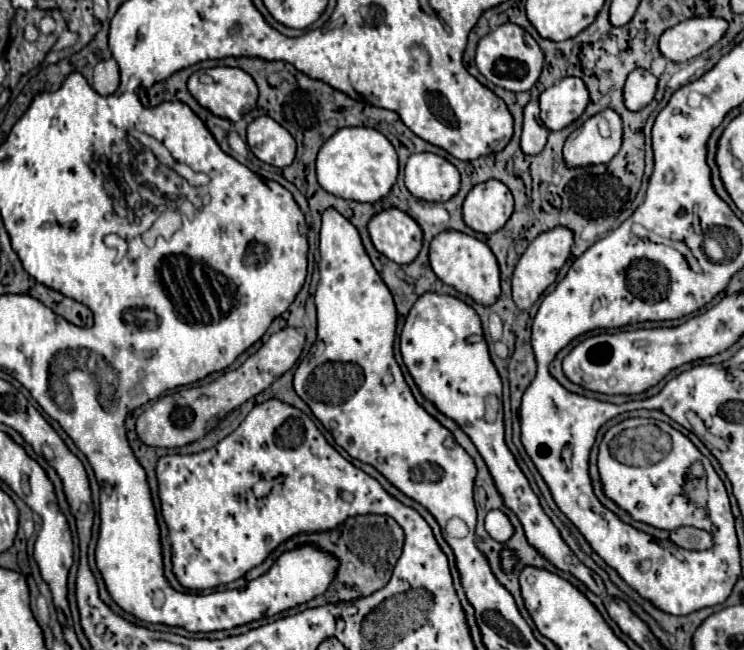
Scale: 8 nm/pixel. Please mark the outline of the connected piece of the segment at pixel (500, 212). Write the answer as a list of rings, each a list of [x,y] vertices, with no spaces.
[[[488,180],[474,186],[464,200],[464,222],[482,234],[498,232],[512,216],[514,200],[508,190],[498,180]]]

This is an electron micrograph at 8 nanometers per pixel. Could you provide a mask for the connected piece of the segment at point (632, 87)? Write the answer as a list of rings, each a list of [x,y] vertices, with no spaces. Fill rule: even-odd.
[[[636,68],[624,86],[624,102],[628,110],[642,110],[654,100],[658,88],[658,78],[644,68]]]

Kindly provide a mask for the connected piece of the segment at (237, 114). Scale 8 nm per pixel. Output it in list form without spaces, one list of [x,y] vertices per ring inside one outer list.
[[[216,66],[216,68],[206,68],[206,70],[196,70],[188,78],[188,90],[198,100],[200,106],[208,108],[214,116],[220,116],[220,118],[226,118],[226,120],[232,120],[232,122],[238,122],[258,102],[256,82],[242,68]]]

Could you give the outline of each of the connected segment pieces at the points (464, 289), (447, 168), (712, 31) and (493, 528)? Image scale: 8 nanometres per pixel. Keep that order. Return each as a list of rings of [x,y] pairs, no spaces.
[[[446,230],[438,234],[430,244],[430,264],[436,276],[448,284],[454,286],[460,294],[470,296],[474,302],[492,306],[500,296],[500,268],[498,260],[492,254],[492,250],[480,242],[478,238],[472,238],[468,234]]]
[[[432,152],[412,154],[406,164],[406,188],[420,200],[446,202],[460,190],[460,172]]]
[[[688,18],[662,34],[660,52],[672,62],[686,62],[712,48],[726,30],[724,18]]]
[[[490,510],[486,516],[486,532],[500,544],[506,544],[514,536],[514,526],[502,510]]]

